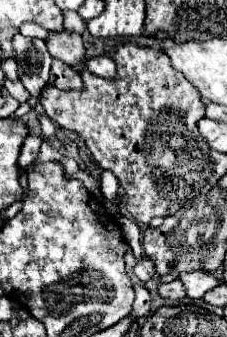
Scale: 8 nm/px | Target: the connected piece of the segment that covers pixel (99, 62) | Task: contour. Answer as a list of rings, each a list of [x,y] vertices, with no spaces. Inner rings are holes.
[[[92,56],[92,58],[88,58],[86,66],[90,72],[105,79],[112,79],[116,74],[116,64],[108,56]]]

